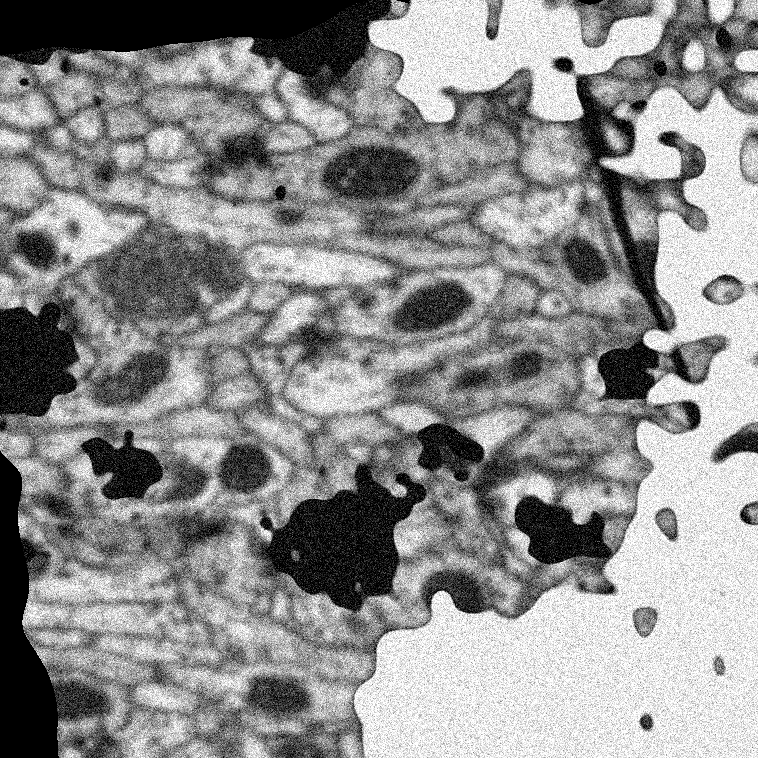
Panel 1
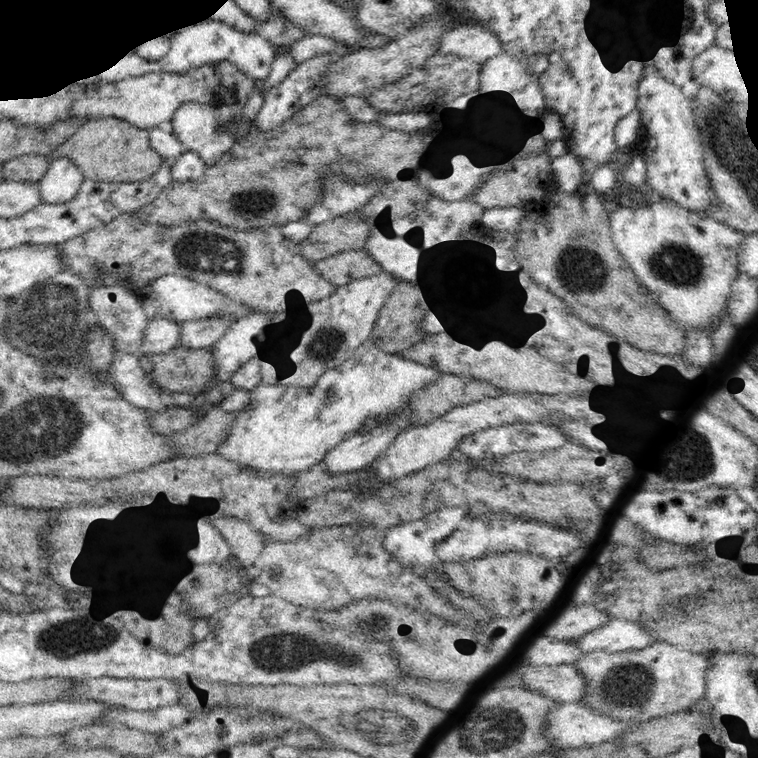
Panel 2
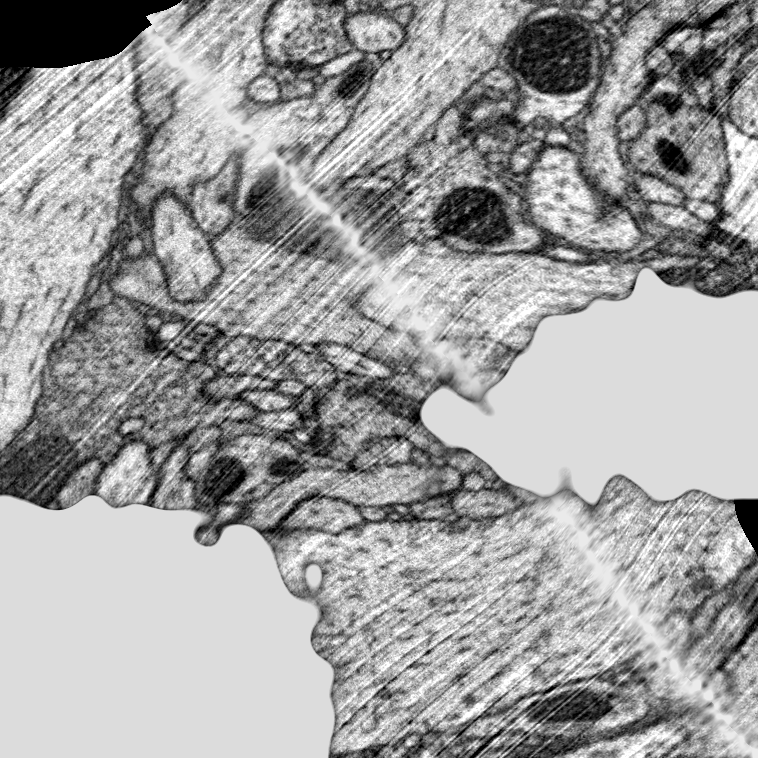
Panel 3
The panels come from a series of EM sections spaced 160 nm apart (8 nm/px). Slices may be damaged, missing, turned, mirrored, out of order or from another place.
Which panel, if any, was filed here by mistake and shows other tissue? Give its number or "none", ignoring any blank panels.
3

